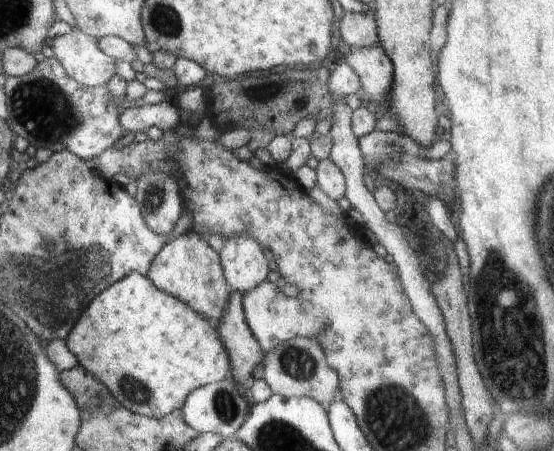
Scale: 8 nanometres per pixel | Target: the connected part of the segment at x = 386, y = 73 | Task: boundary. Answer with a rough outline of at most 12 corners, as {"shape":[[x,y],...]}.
{"shape":[[380,41],[350,47],[346,62],[379,113],[394,80]]}

